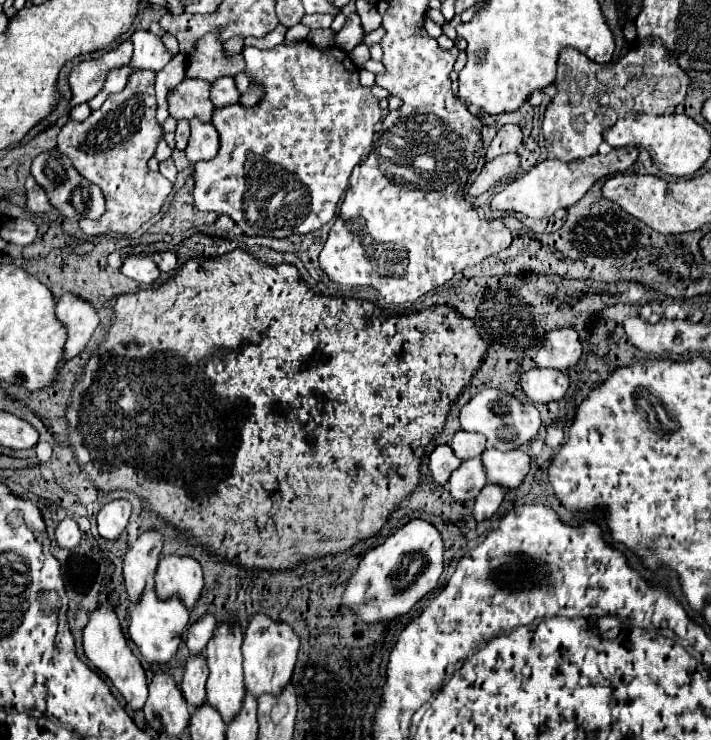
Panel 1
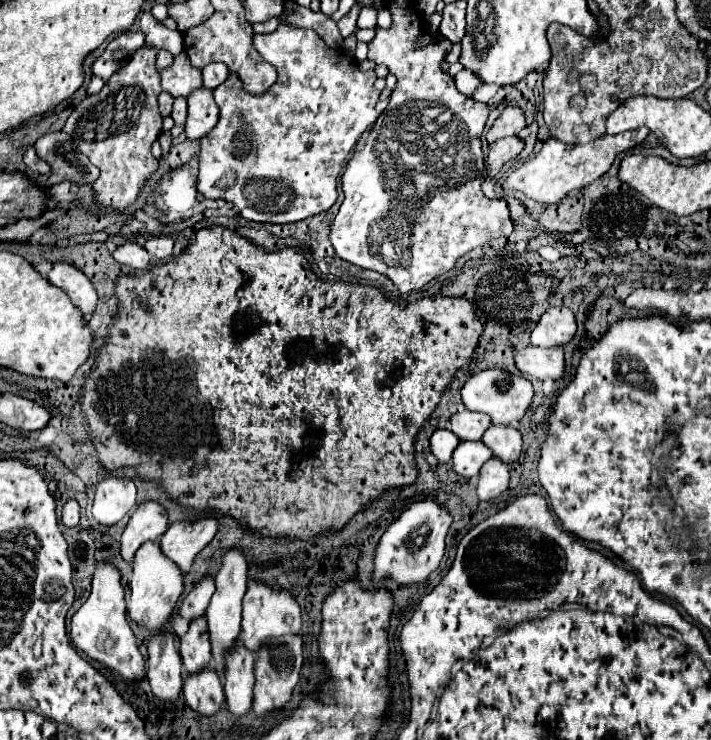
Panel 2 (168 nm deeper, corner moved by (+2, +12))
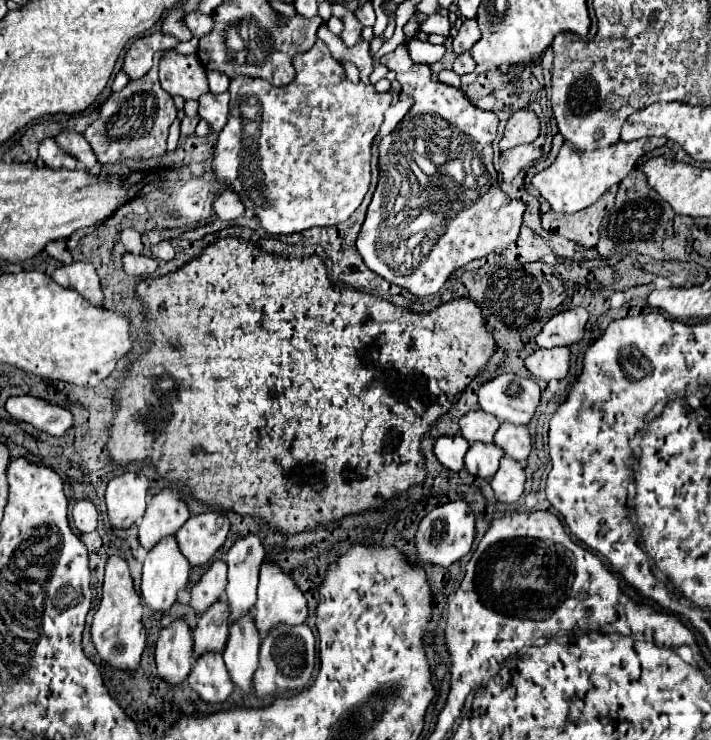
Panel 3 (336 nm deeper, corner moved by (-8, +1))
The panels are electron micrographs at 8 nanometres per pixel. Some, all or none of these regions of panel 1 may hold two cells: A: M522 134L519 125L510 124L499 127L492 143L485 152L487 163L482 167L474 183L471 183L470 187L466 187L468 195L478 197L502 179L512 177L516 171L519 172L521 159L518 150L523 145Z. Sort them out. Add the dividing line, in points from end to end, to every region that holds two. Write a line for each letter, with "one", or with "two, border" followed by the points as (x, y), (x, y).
A: two, border (517, 152), (500, 154), (486, 161)

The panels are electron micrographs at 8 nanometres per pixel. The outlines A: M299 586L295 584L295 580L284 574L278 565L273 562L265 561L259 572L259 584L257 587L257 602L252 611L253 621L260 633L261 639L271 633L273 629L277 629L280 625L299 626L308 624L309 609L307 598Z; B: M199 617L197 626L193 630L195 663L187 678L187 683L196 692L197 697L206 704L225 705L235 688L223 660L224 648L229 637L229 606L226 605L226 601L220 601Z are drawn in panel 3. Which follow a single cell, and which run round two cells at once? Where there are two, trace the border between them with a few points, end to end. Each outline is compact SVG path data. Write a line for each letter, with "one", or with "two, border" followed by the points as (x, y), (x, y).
A: one
B: two, border (222, 654), (205, 653), (195, 659)

